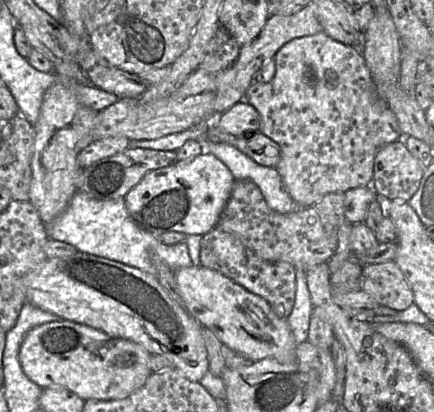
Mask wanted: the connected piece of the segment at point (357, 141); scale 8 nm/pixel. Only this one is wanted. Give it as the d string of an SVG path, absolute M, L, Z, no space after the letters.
M322 31L295 38L275 54L273 79L266 83L253 82L246 91L244 100L261 116L260 132L281 148L276 170L288 194L301 208L313 207L329 193L371 186L378 150L399 140L402 134L396 115L378 94L359 49L338 42Z

